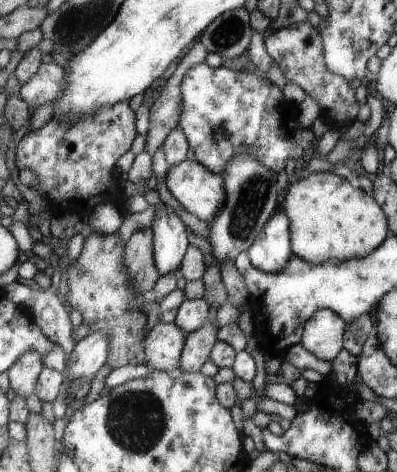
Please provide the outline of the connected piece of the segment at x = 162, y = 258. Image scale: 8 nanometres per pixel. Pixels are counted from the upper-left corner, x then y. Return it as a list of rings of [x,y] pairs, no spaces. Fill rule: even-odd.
[[[162,203],[152,221],[154,263],[161,276],[180,271],[180,265],[190,244],[187,229],[173,208]]]

